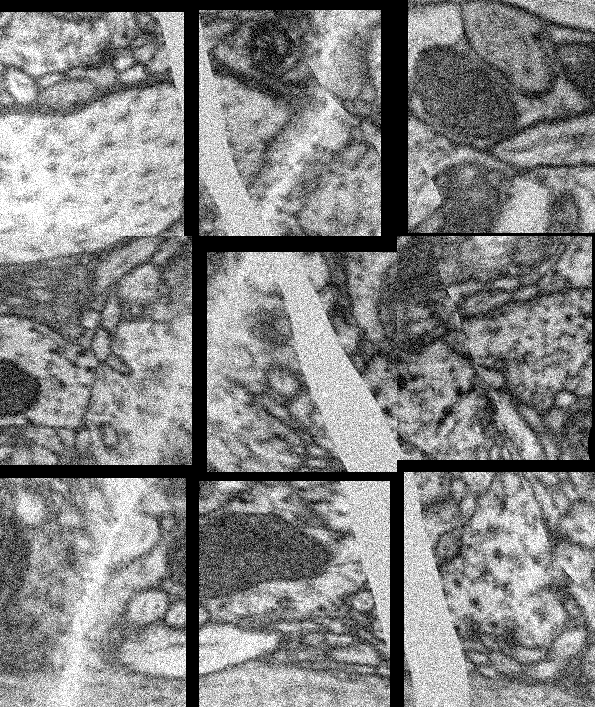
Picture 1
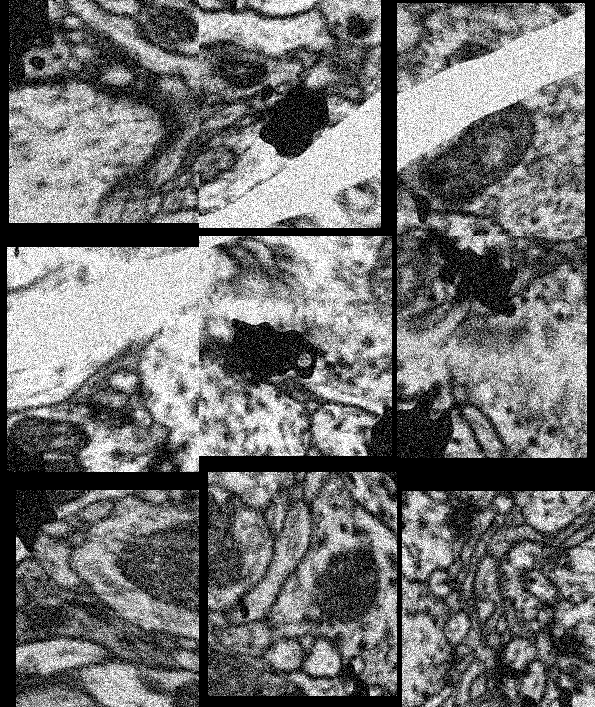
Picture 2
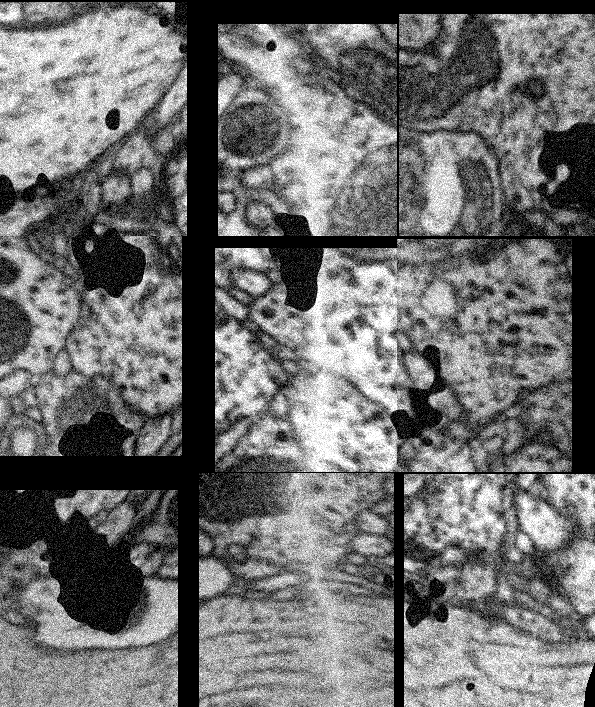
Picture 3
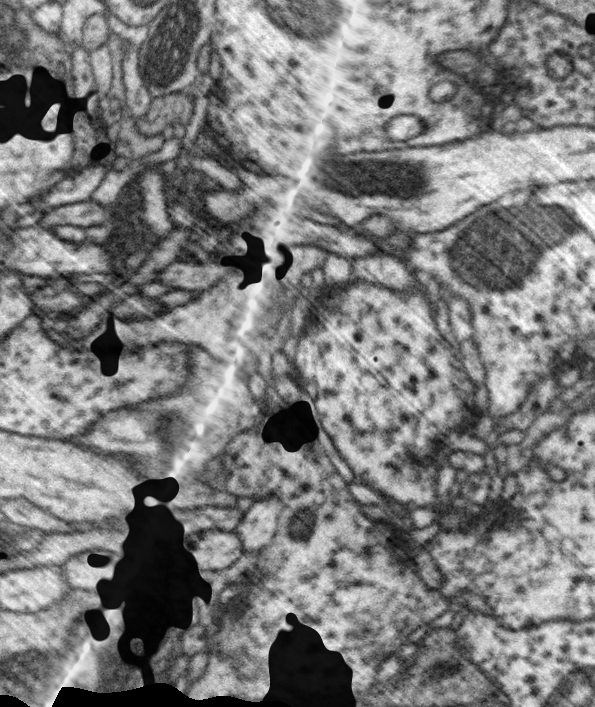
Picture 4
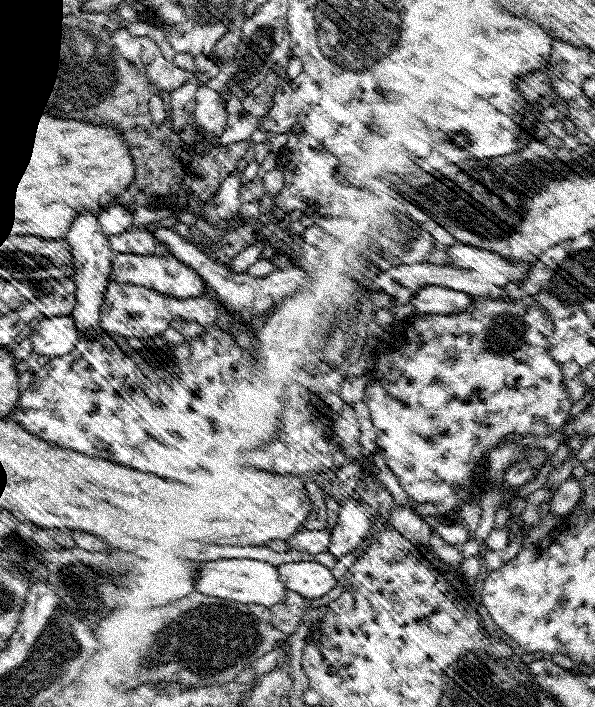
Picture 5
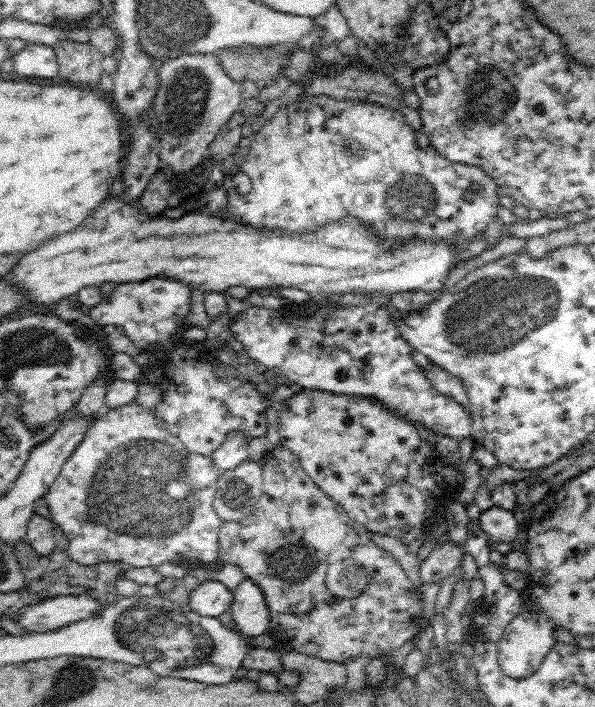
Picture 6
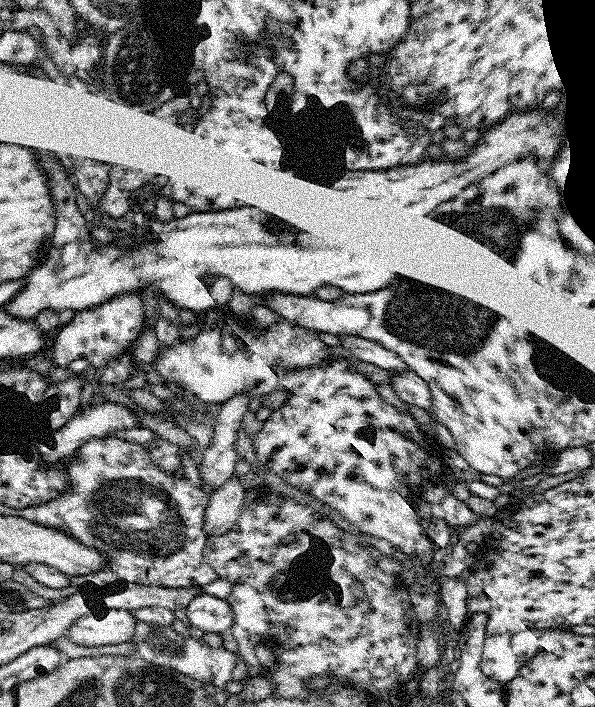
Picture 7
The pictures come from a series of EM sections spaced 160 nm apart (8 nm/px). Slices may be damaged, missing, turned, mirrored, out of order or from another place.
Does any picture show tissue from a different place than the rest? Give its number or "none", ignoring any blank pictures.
none

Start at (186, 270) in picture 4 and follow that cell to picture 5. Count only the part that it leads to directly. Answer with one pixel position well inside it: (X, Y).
(131, 311)

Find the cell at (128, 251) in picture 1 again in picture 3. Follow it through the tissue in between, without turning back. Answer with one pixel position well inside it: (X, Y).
(137, 152)

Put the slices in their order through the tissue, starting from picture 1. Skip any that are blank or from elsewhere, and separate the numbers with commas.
1, 3, 2, 6, 7, 4, 5

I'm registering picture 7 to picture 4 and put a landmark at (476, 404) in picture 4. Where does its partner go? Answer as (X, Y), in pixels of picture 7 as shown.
(450, 457)

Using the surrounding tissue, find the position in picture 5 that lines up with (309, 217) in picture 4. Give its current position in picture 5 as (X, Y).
(383, 248)

